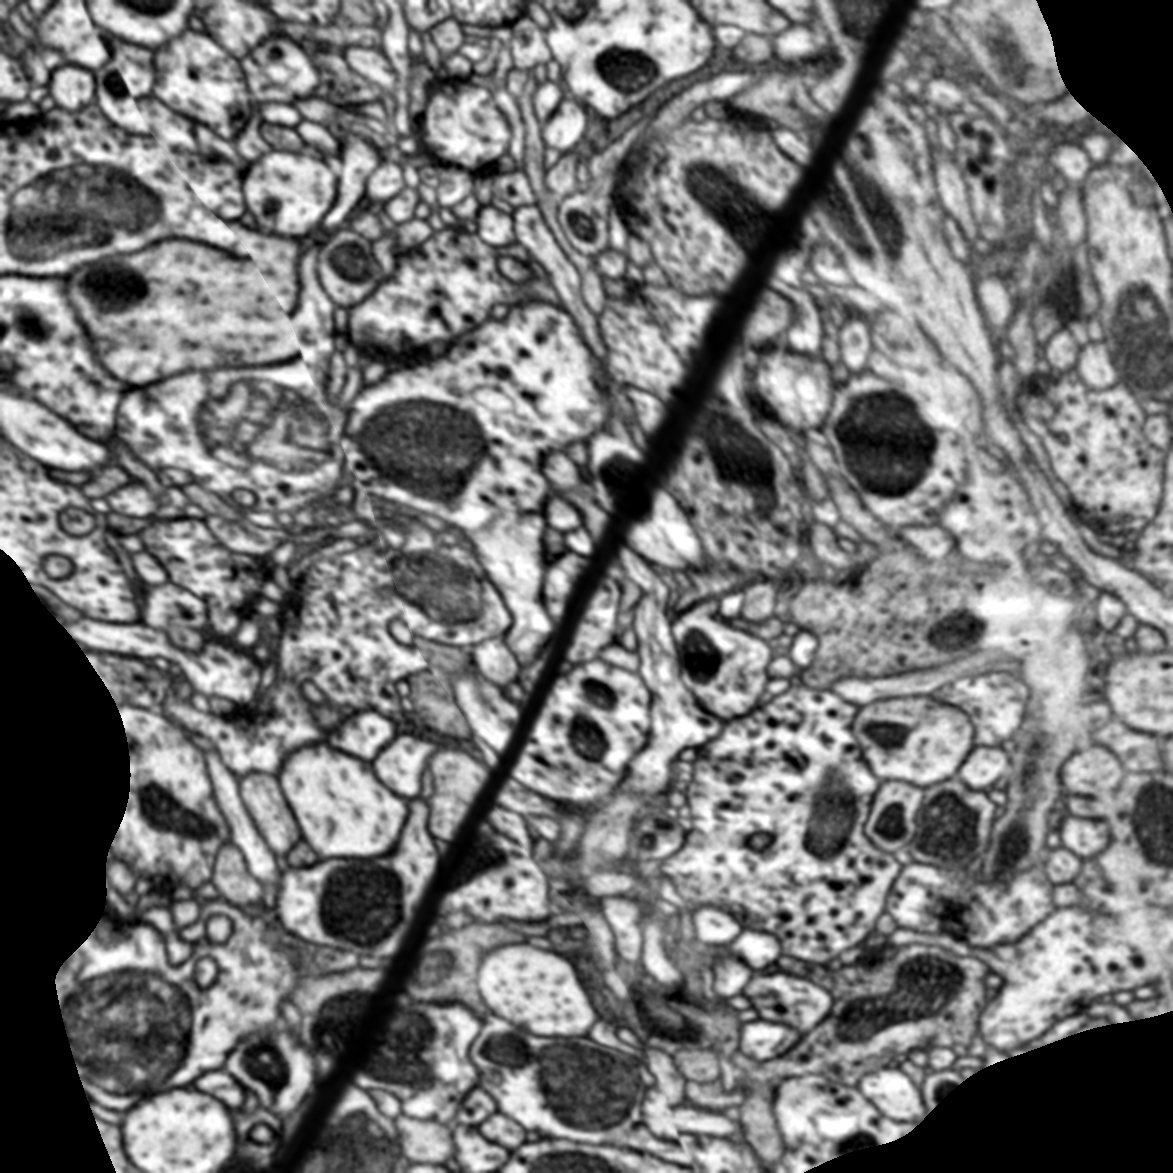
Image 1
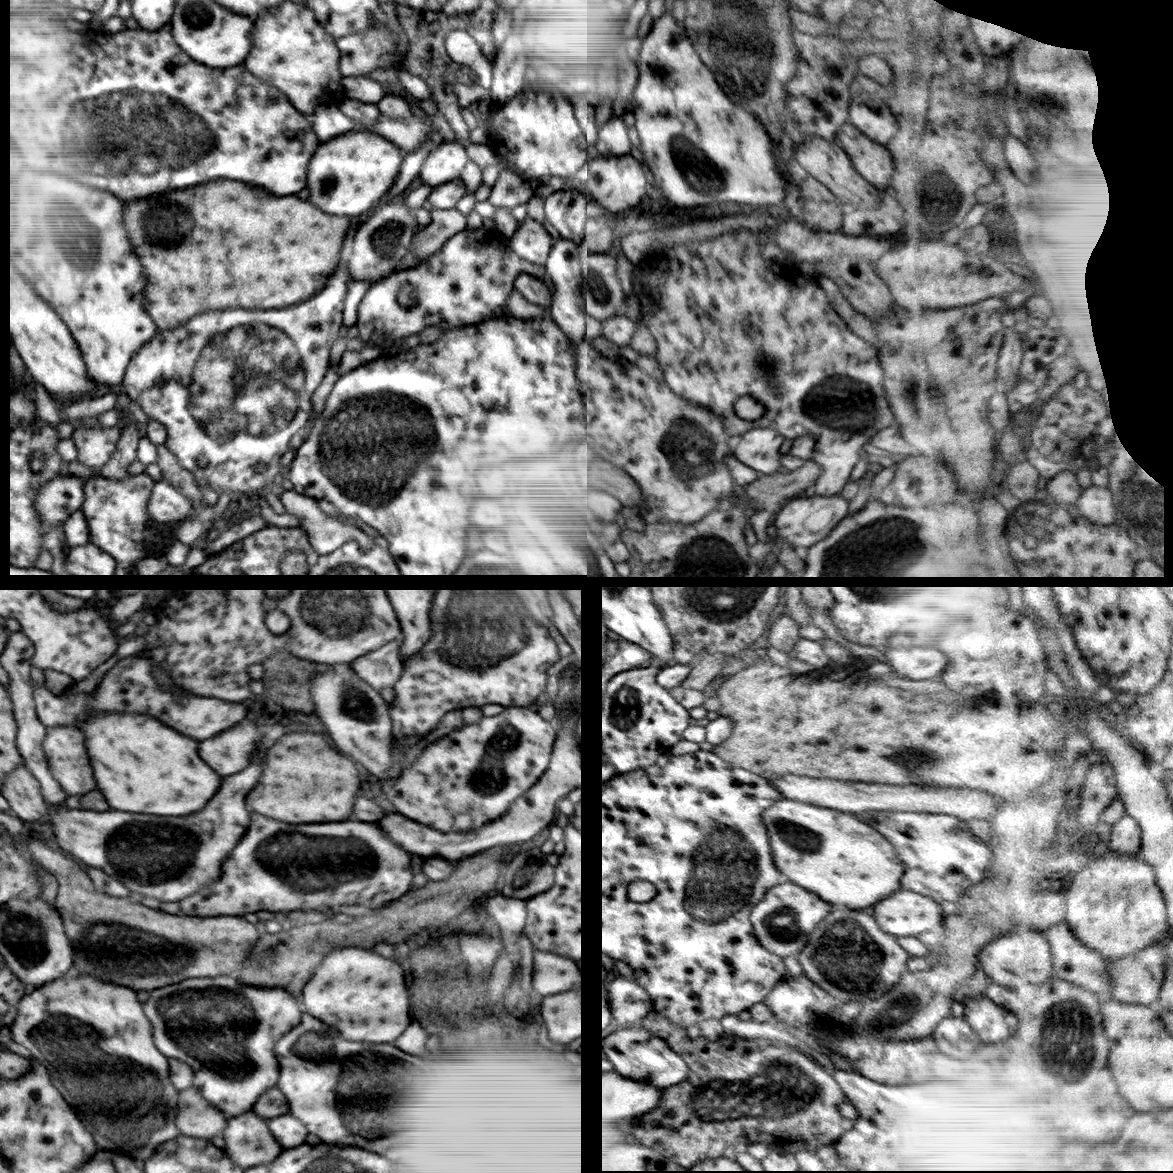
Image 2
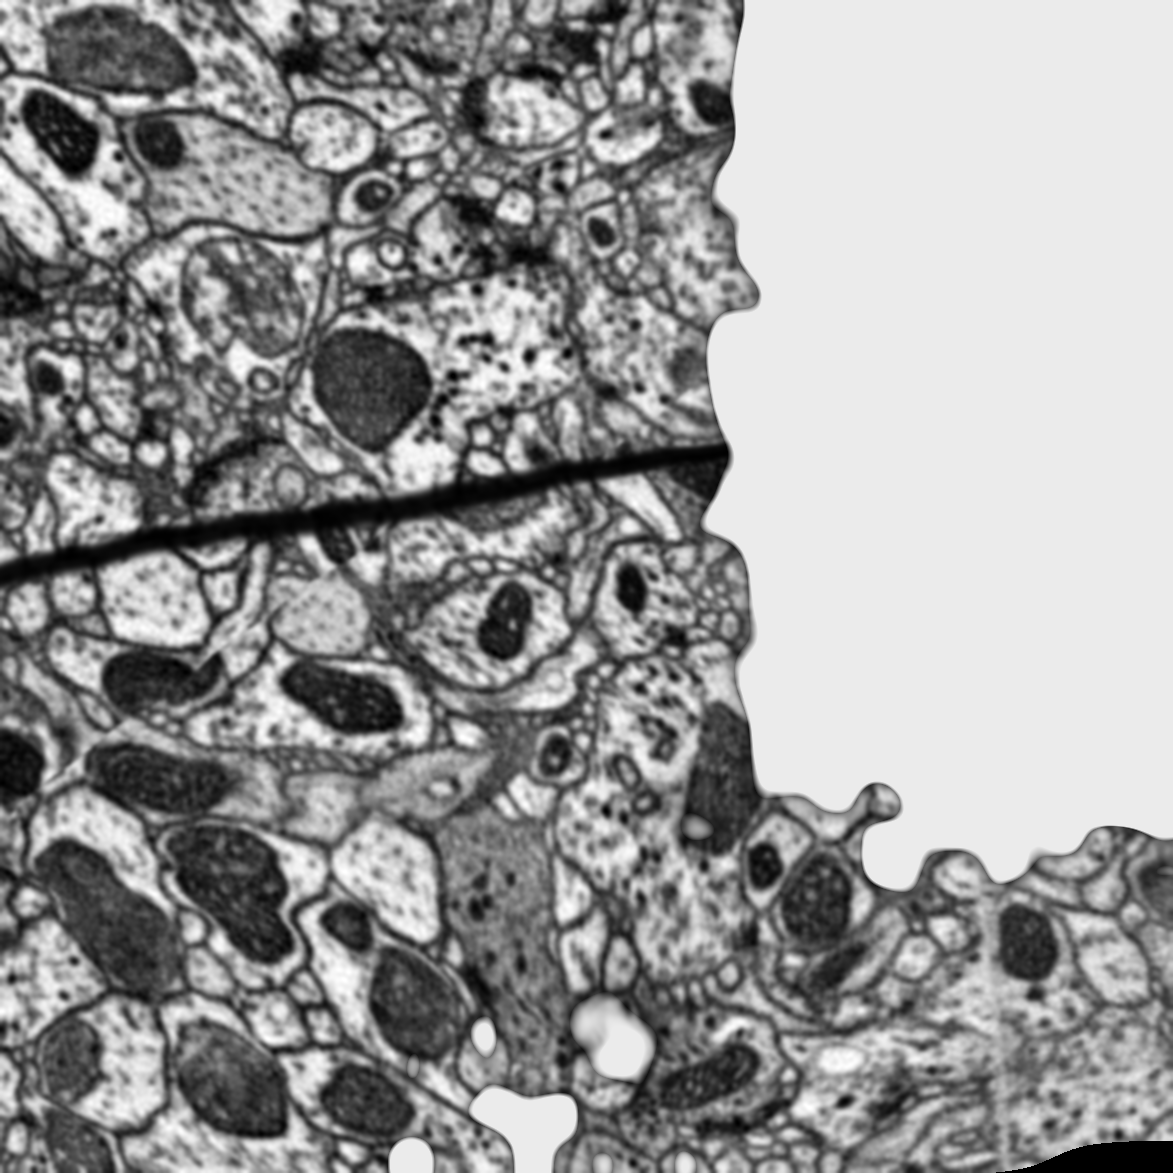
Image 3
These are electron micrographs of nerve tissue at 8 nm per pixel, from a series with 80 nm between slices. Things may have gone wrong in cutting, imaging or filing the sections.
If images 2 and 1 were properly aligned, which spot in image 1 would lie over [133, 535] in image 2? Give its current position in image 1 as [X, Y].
[214, 572]

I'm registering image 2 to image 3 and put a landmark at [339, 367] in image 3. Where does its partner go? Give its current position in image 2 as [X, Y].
[346, 431]

